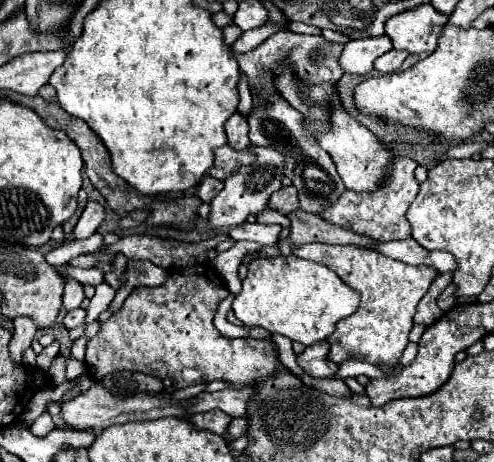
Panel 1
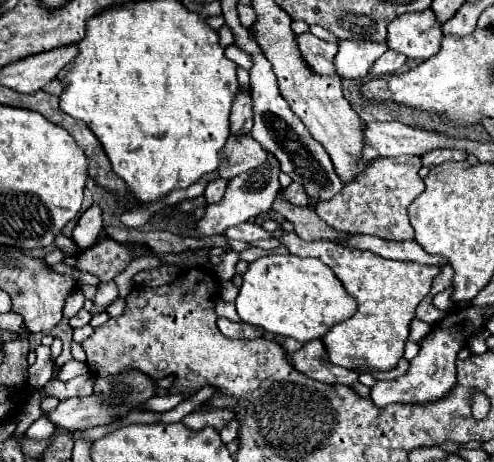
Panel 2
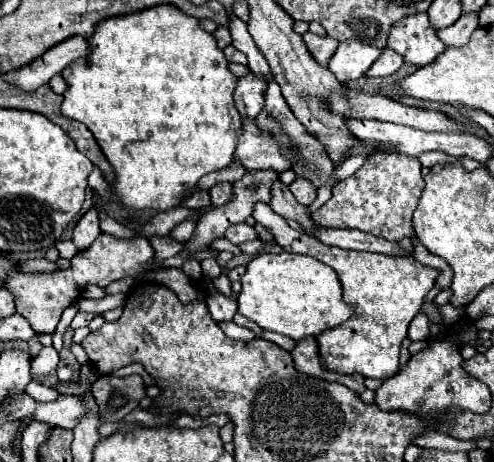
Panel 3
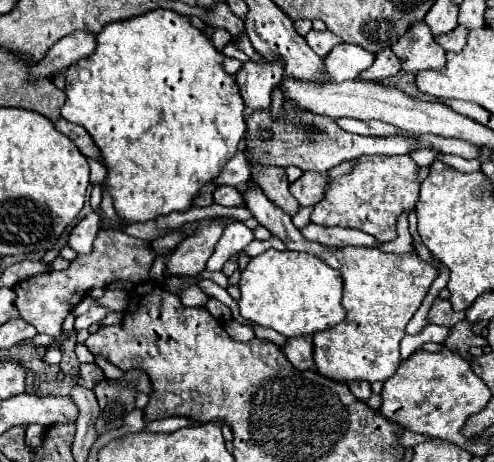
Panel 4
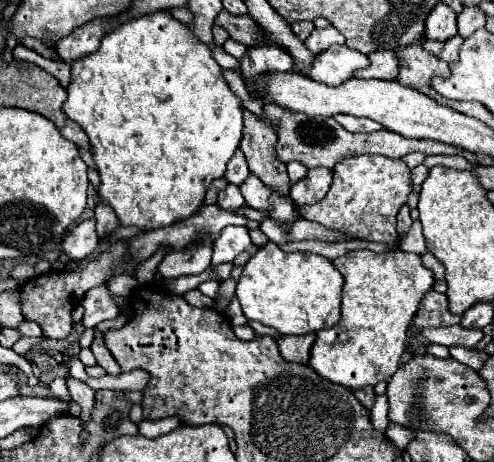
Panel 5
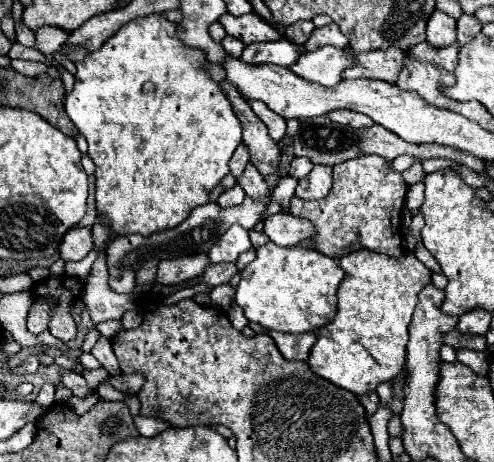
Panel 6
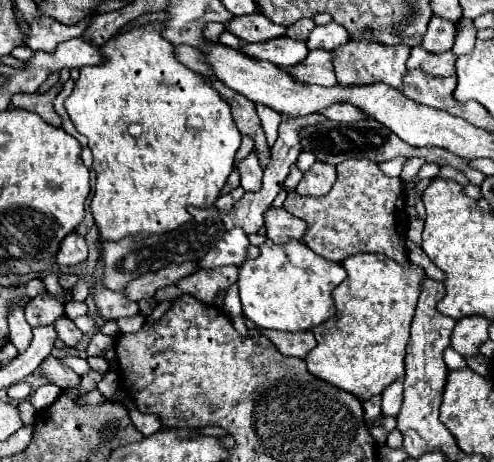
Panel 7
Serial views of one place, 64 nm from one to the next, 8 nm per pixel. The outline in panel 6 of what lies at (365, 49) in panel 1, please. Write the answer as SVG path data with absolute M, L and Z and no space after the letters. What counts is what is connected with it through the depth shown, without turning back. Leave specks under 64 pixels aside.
M322 46L316 52L304 52L304 56L300 56L300 60L290 70L308 82L334 86L342 80L344 68L348 68L352 62L354 58L344 50Z

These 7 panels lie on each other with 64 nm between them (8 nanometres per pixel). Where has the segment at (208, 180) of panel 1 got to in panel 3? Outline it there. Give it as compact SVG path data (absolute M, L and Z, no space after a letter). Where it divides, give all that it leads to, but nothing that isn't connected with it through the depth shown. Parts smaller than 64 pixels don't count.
M216 184L210 188L212 204L214 206L224 206L232 200L232 184Z

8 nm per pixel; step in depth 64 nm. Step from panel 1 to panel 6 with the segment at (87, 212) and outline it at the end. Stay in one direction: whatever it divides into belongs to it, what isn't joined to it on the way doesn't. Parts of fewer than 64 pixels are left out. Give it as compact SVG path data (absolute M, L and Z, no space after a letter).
M72 228L60 244L60 258L64 262L78 262L92 250L92 232L88 228Z

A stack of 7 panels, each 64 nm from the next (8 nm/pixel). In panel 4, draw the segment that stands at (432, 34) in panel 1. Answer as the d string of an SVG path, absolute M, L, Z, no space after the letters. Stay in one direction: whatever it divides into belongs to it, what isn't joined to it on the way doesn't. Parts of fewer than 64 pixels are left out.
M416 24L412 32L400 42L392 46L394 54L402 60L402 70L410 74L418 74L422 70L444 70L446 68L446 52L444 48L436 48L432 44L434 36L426 24Z

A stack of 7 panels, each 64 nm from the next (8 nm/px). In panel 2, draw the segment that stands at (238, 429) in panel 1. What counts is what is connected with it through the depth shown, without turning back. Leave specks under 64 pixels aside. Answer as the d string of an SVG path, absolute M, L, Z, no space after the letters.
M238 420L228 422L228 424L222 428L220 436L222 436L222 442L224 442L224 444L228 444L228 442L236 440L236 436L238 436Z

